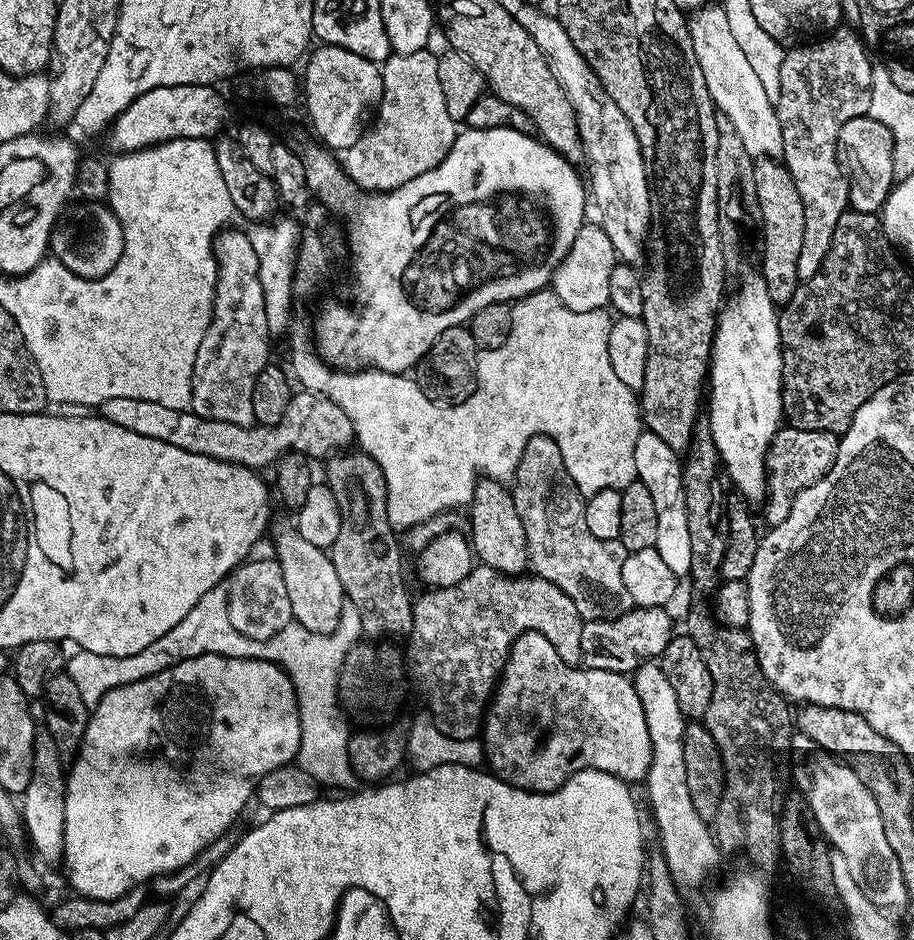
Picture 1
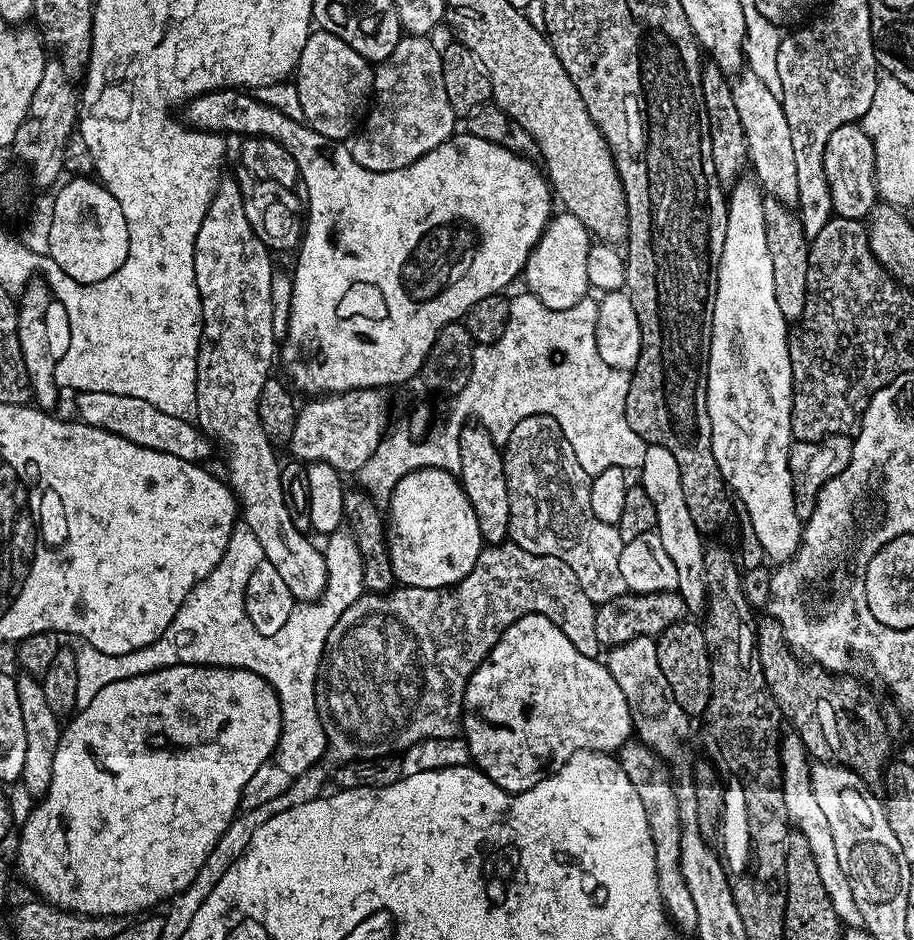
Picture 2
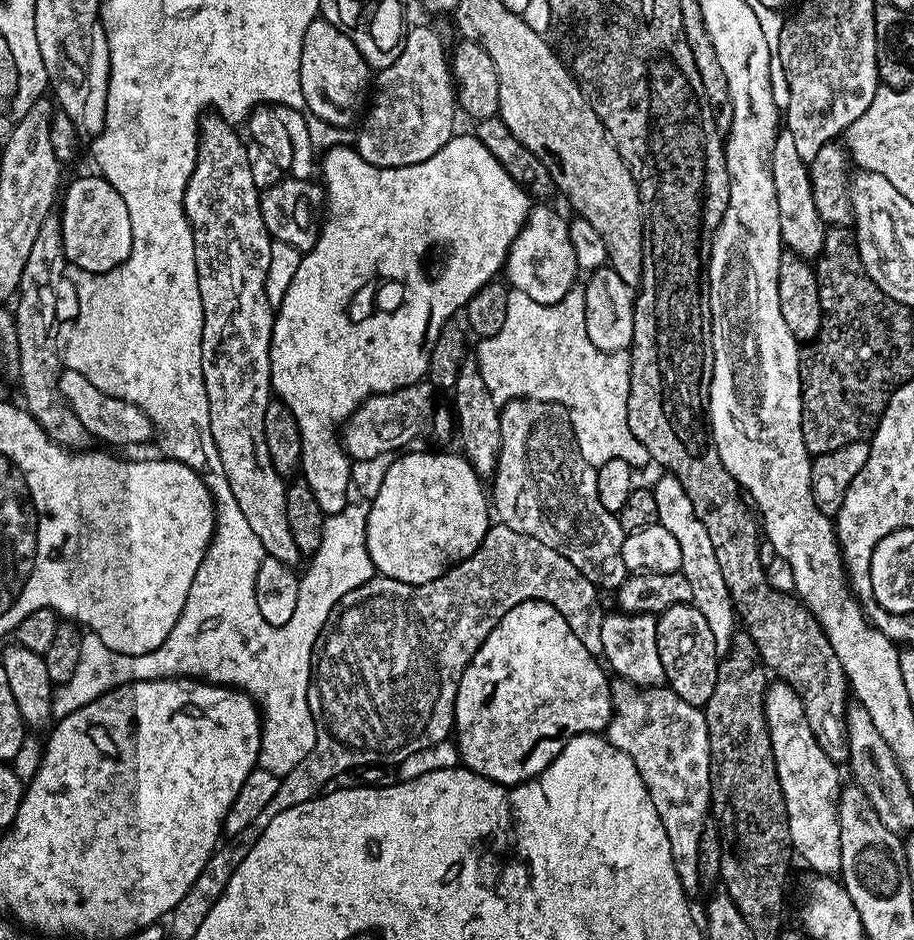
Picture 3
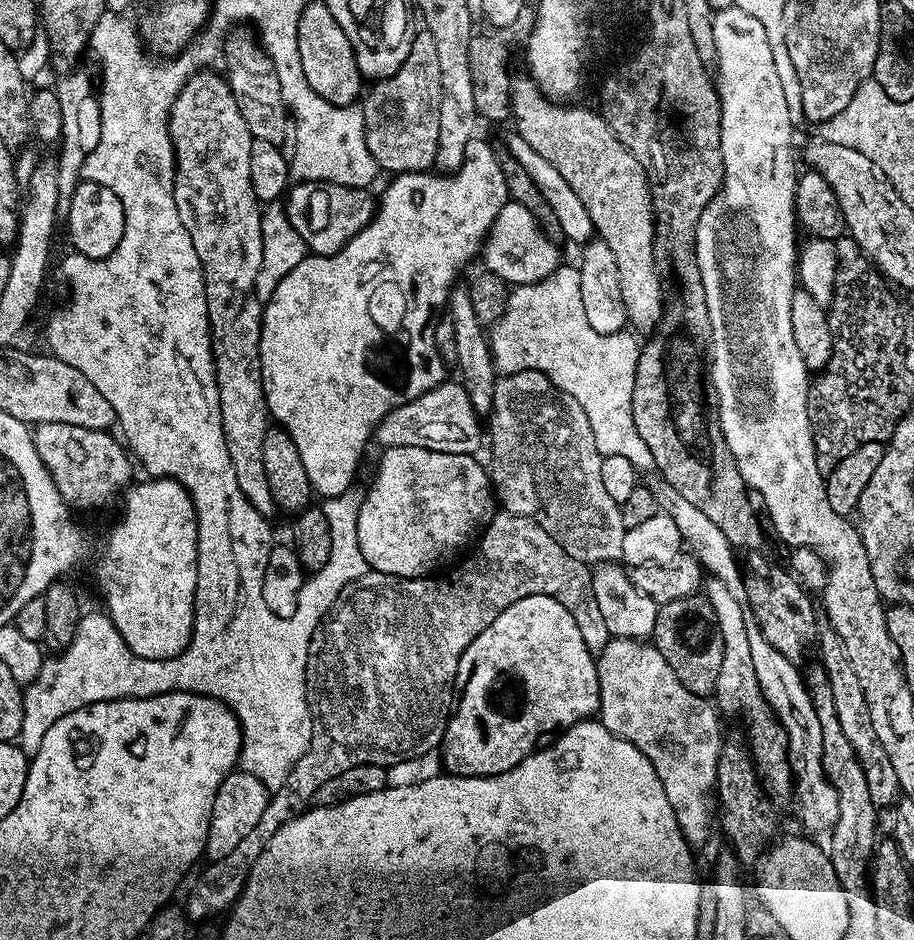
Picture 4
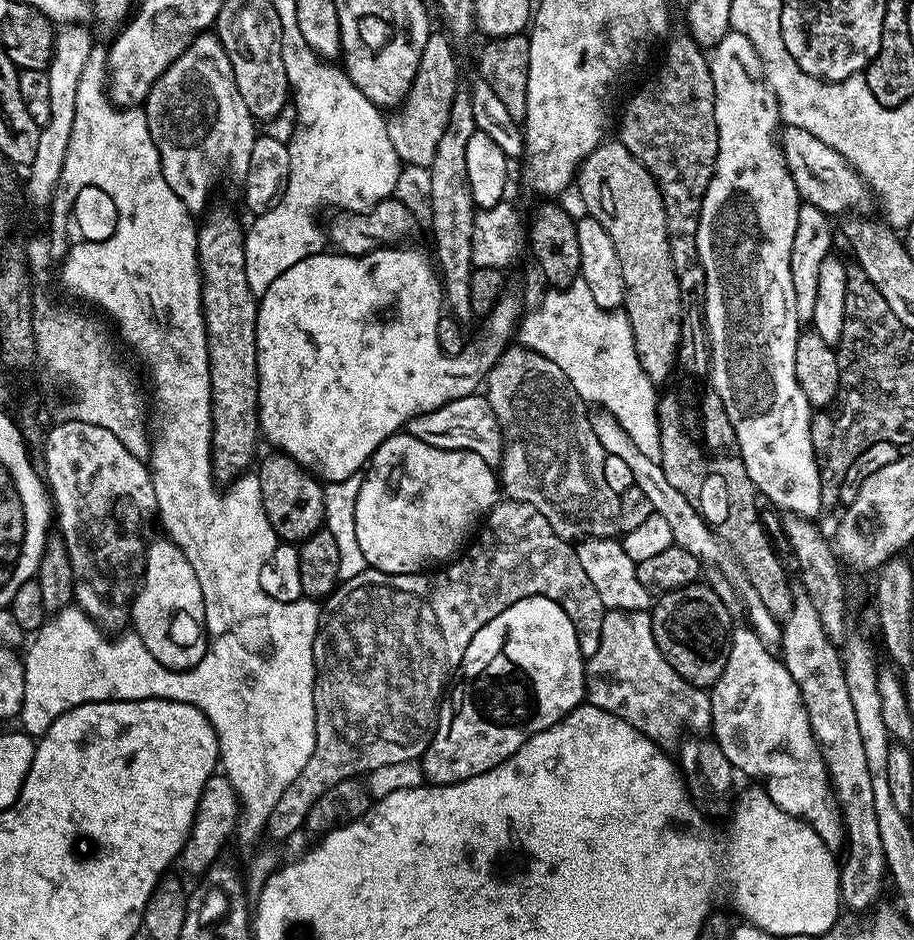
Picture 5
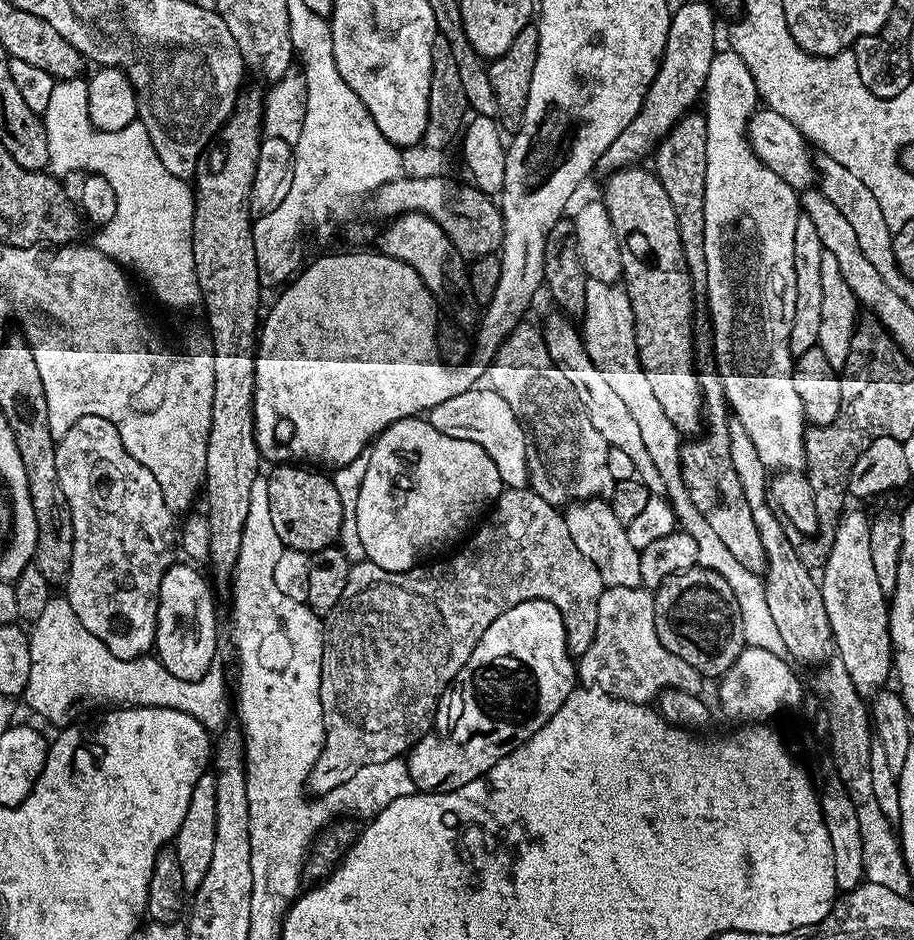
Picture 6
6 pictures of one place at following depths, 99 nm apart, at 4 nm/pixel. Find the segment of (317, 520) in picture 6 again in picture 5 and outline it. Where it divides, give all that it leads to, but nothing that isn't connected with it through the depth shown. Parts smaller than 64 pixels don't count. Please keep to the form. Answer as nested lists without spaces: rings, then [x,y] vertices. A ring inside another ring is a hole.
[[[270,452],[262,460],[259,461],[258,475],[262,486],[262,502],[266,518],[270,518],[270,526],[284,542],[299,542],[310,538],[310,534],[324,527],[324,490],[321,481],[293,456]]]

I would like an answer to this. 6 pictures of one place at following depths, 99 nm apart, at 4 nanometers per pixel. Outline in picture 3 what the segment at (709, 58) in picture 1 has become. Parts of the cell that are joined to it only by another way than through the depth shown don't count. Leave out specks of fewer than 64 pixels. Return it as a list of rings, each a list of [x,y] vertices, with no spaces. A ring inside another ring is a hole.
[[[787,130],[777,131],[776,141],[772,143],[772,173],[774,174],[774,194],[778,196],[778,222],[783,247],[805,258],[819,256],[824,245],[826,225],[818,214],[818,206],[814,206],[808,165],[798,155],[794,134],[790,134]]]

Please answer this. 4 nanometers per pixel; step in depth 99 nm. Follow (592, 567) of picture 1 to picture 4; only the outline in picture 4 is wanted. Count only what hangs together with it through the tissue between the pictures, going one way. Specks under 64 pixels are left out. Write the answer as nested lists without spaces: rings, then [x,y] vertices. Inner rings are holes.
[[[524,368],[521,372],[510,372],[501,375],[497,379],[494,386],[490,419],[492,419],[492,432],[490,428],[490,444],[492,440],[490,483],[494,489],[494,496],[498,501],[499,507],[503,511],[513,512],[516,516],[530,516],[533,520],[537,520],[550,534],[550,538],[554,538],[554,542],[558,542],[558,546],[562,546],[562,550],[566,550],[566,554],[570,554],[570,558],[574,558],[578,562],[595,566],[619,561],[622,557],[622,538],[626,529],[622,522],[620,504],[610,498],[610,495],[606,494],[605,487],[602,486],[602,454],[596,445],[594,430],[590,430],[590,418],[586,418],[586,410],[582,410],[582,406],[578,406],[578,402],[574,402],[572,396],[565,396],[560,389],[553,386],[545,372],[535,372],[529,368]]]

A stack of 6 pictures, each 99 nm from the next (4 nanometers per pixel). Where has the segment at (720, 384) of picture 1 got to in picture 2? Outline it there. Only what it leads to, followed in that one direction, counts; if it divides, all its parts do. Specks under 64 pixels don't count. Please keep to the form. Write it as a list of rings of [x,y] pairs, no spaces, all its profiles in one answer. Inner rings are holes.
[[[741,178],[731,185],[727,195],[728,221],[726,222],[726,242],[722,246],[722,258],[718,266],[718,278],[714,281],[714,310],[712,311],[712,341],[708,351],[708,413],[712,423],[712,449],[714,462],[724,475],[724,483],[734,493],[735,499],[744,503],[747,522],[754,535],[762,544],[765,557],[772,562],[783,562],[796,553],[802,535],[802,516],[796,513],[797,493],[792,483],[792,472],[788,468],[788,454],[792,451],[792,371],[790,370],[790,350],[788,349],[789,321],[785,320],[782,310],[778,310],[778,298],[774,298],[774,265],[770,263],[770,250],[766,246],[766,214],[764,213],[765,193],[761,185],[752,178]]]

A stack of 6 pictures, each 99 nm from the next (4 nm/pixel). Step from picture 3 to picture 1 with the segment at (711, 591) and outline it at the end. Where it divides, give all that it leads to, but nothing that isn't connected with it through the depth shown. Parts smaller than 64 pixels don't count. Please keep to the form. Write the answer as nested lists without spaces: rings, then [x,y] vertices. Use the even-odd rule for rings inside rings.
[[[641,431],[636,443],[636,478],[650,490],[654,498],[654,510],[658,510],[658,538],[655,548],[662,554],[662,562],[678,578],[690,573],[690,525],[686,522],[686,498],[684,497],[684,469],[681,457],[666,446],[658,434]]]

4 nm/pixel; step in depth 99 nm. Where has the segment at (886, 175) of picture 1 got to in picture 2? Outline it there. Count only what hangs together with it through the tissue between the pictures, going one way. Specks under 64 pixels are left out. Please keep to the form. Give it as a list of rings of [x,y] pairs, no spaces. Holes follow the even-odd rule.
[[[859,123],[838,126],[830,138],[826,138],[824,173],[830,186],[830,202],[833,213],[842,218],[864,220],[878,203],[876,191],[876,159],[872,140]]]

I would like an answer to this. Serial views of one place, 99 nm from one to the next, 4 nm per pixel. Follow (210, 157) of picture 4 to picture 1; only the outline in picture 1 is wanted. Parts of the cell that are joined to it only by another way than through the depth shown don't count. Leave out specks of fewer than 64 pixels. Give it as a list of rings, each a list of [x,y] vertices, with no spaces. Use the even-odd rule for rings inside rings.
[[[229,226],[216,233],[216,239],[212,241],[212,252],[216,256],[216,297],[212,303],[212,321],[206,330],[206,338],[202,338],[202,346],[198,346],[198,354],[192,363],[192,403],[190,411],[207,420],[234,422],[234,426],[251,428],[256,424],[254,407],[251,402],[256,376],[270,363],[270,357],[268,357],[268,339],[270,339],[270,333],[268,331],[268,323],[266,322],[266,310],[264,309],[264,291],[260,281],[260,263],[258,262],[258,254],[254,254],[251,235],[247,231],[239,232],[236,226]],[[294,526],[280,528],[271,533],[276,543],[276,559],[282,566],[282,578],[286,581],[286,591],[290,594],[292,619],[314,634],[326,636],[338,626],[339,615],[346,601],[342,582],[338,582],[338,570],[334,570],[331,555],[325,549],[310,546],[298,534]]]

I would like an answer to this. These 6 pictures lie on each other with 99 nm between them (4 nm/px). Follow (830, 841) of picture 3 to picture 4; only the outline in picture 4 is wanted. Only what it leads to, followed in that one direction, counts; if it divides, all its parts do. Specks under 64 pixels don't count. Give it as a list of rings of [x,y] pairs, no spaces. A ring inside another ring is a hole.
[[[751,610],[744,611],[742,622],[746,622],[750,659],[754,661],[754,672],[758,674],[760,689],[788,738],[788,762],[792,765],[794,797],[796,796],[796,808],[800,811],[800,820],[804,823],[803,831],[808,834],[831,833],[838,820],[838,794],[824,775],[822,724],[818,722],[818,714],[814,710],[814,702],[808,692],[805,677],[796,669],[797,661],[786,658],[782,650],[776,650],[766,640],[766,634],[762,634]]]

